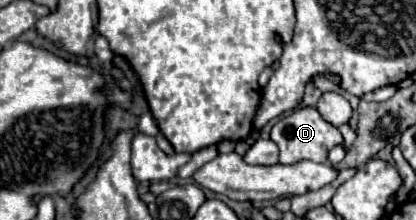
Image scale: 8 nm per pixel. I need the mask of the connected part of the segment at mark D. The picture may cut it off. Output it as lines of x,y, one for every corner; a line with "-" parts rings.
314,106
298,108
290,116
276,122
274,128
272,128
272,140
280,148
280,164
296,164
300,160
326,162
328,160
328,150
338,146
338,144
344,144
344,138
340,134
340,130
330,126
328,122
324,122

